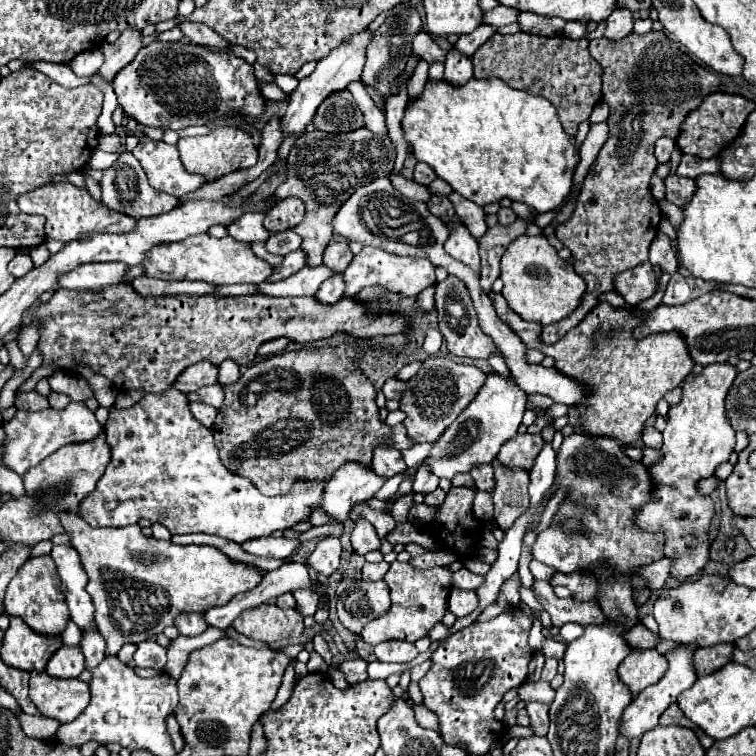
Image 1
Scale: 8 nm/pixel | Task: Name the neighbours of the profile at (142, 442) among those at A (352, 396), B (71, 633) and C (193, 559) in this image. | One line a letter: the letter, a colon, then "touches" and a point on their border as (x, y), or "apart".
A: touches (251, 479)
B: apart
C: touches (104, 527)

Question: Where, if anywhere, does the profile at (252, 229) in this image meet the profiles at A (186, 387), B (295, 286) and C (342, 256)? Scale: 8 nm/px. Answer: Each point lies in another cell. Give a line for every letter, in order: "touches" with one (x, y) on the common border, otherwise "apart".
A: apart
B: apart
C: apart

